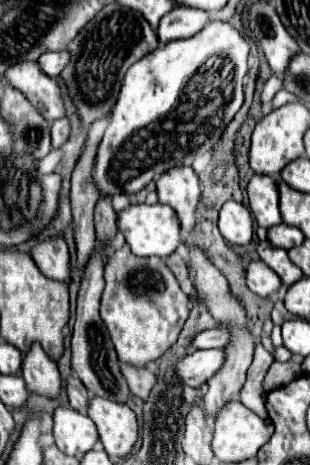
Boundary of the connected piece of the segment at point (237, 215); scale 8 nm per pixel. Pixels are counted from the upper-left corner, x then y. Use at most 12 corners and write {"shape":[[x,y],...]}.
{"shape":[[230,200],[218,228],[226,242],[246,246],[254,220],[244,204]]}

